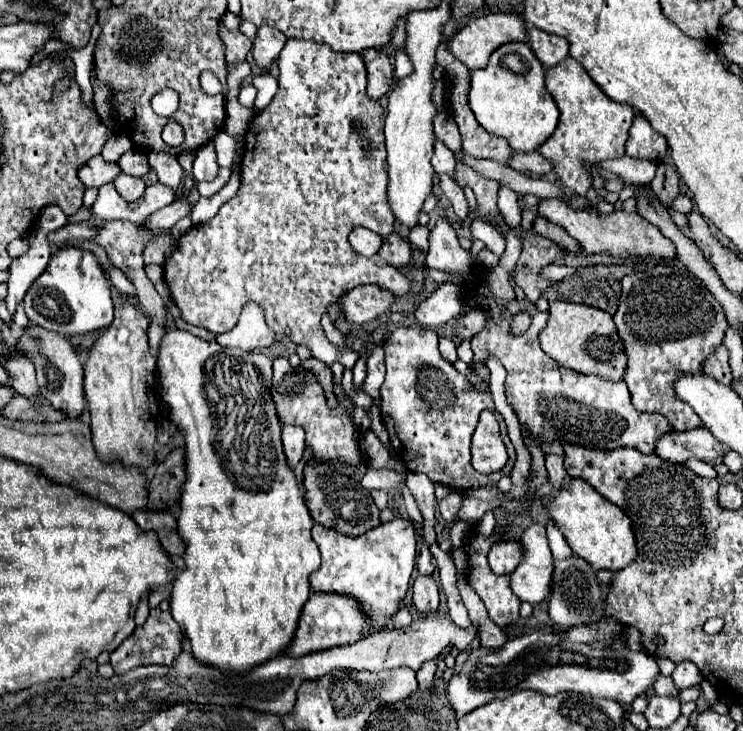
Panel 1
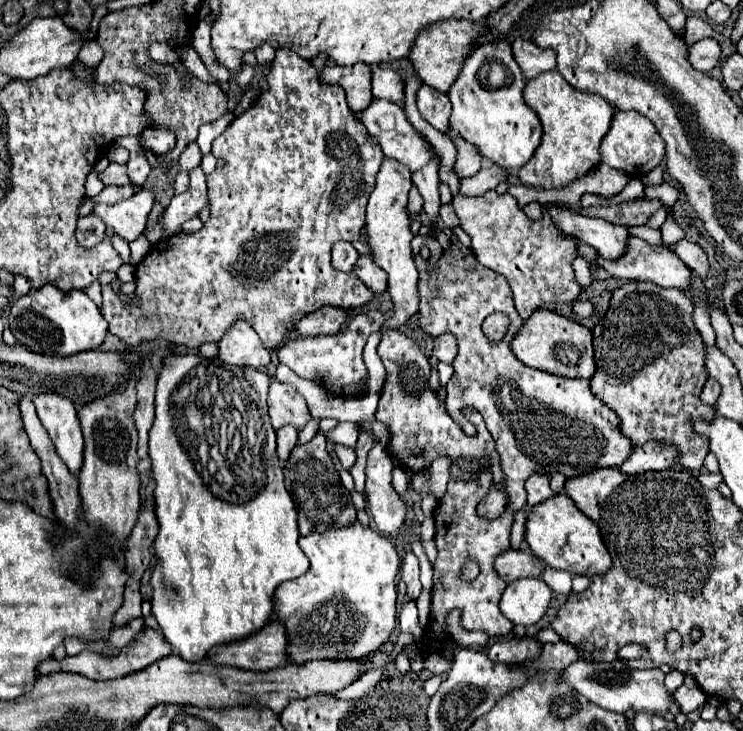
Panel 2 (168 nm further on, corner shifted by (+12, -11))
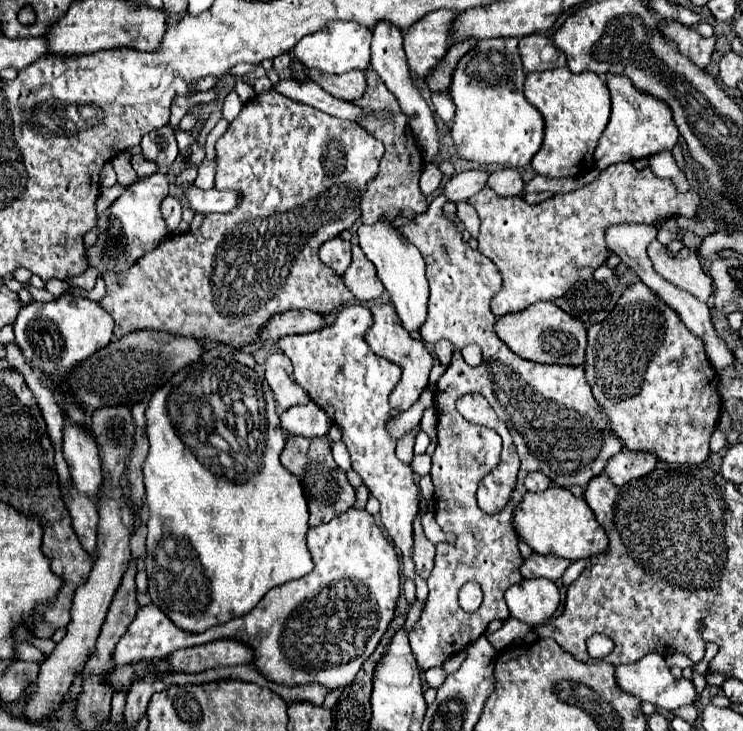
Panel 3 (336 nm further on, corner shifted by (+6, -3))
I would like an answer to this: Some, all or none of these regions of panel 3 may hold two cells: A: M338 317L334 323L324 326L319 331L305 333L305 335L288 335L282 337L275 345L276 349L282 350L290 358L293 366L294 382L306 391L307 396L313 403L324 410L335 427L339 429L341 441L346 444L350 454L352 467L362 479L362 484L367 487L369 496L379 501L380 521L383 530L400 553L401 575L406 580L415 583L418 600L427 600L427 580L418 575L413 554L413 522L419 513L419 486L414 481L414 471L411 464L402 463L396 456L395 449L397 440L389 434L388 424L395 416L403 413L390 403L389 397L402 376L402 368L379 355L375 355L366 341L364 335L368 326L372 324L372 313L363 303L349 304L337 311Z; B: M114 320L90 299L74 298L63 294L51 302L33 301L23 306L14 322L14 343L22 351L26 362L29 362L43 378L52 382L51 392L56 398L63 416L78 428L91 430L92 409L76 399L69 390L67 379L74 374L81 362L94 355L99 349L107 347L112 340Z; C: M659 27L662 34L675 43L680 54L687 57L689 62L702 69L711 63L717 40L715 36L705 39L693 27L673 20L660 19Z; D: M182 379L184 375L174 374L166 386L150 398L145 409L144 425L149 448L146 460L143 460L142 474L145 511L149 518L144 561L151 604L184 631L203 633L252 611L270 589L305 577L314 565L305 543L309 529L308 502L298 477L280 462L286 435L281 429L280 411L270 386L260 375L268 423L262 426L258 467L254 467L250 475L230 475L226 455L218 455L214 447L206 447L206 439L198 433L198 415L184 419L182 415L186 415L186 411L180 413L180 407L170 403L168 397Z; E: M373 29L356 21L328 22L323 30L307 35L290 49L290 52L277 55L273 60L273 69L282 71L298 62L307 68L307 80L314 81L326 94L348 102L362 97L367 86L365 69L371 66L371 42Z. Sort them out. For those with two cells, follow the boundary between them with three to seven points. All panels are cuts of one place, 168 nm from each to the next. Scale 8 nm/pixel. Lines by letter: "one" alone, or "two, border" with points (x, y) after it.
A: one
B: one
C: one
D: one
E: two, border (307, 70), (318, 68), (321, 71), (338, 74), (355, 69), (364, 71)

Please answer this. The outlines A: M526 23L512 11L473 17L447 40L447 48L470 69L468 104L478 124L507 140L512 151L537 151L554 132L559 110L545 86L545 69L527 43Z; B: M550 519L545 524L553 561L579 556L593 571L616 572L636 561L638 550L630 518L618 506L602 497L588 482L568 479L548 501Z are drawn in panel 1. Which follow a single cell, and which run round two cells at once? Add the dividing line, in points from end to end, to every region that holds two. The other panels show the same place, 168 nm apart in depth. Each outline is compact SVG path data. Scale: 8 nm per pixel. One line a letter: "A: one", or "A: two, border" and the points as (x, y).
A: two, border (526, 43), (507, 41), (489, 55), (483, 67), (470, 70)
B: two, border (550, 518), (563, 535), (564, 541), (573, 554)

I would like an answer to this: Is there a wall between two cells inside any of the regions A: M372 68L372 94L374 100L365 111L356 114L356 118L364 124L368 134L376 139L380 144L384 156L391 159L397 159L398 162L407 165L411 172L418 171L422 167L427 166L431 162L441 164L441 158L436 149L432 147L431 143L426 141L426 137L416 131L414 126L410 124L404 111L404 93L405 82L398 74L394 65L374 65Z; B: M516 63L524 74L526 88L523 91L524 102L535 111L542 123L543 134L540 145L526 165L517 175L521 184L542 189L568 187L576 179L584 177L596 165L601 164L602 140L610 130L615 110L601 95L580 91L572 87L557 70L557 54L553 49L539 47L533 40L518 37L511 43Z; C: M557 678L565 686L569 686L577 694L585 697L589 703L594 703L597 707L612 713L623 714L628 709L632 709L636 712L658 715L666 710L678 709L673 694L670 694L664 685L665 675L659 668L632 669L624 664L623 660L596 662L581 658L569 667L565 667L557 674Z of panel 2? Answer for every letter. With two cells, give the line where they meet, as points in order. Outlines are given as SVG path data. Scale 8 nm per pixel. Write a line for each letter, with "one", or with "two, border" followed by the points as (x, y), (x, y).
A: two, border (375, 98), (392, 100), (402, 106)
B: two, border (556, 69), (545, 70), (527, 80)
C: one

